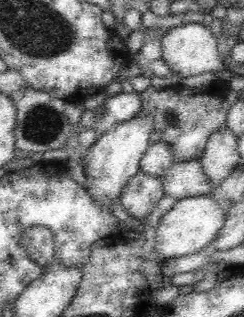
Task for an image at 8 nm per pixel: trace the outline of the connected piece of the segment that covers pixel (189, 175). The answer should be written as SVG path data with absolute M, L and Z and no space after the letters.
M199 160L173 162L163 175L163 193L180 200L187 197L210 196L214 190L205 177Z

